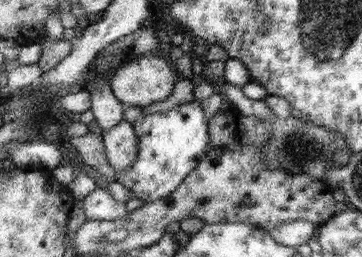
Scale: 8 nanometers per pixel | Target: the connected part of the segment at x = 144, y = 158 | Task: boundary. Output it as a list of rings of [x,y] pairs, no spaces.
[[[197,101],[187,102],[167,112],[141,114],[132,124],[137,133],[139,152],[131,165],[115,174],[115,181],[125,185],[132,197],[153,202],[170,197],[184,179],[199,165],[208,147],[209,123]]]

